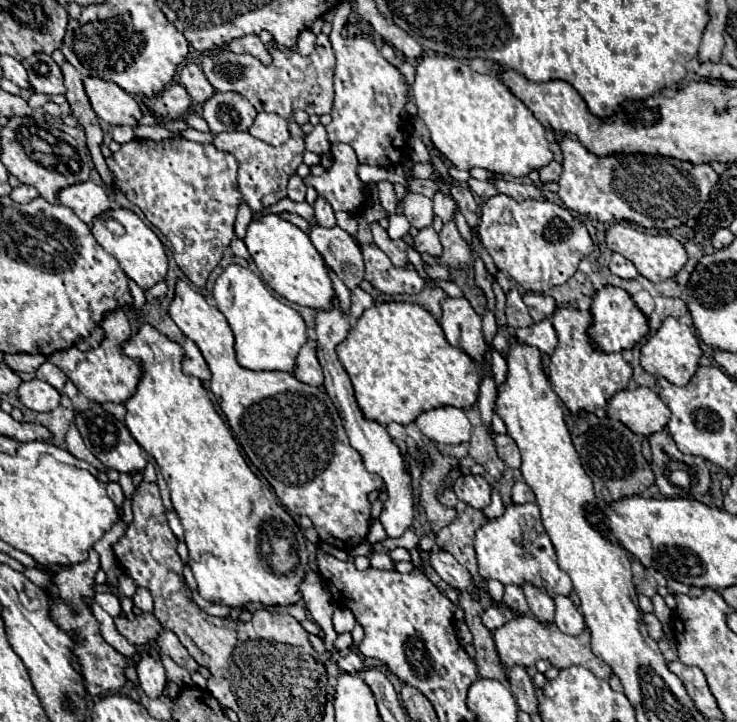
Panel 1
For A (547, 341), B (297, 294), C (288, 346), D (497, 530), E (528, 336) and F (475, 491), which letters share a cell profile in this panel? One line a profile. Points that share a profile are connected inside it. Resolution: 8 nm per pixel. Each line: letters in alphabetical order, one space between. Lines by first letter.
A E
B
C
D
F

